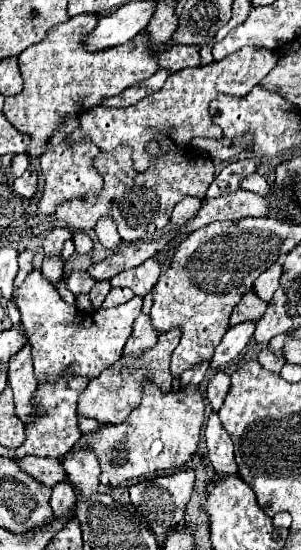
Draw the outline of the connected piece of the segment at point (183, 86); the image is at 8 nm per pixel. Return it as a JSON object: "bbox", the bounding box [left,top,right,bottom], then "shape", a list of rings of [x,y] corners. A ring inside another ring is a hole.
{"bbox":[64,47,278,171],"shape":[[[242,47],[242,51],[236,51],[234,55],[228,55],[222,61],[214,61],[206,67],[194,67],[194,69],[182,69],[168,77],[164,87],[158,93],[148,95],[146,99],[140,99],[138,103],[120,109],[120,107],[94,107],[84,111],[78,121],[80,125],[66,135],[64,143],[74,145],[82,143],[86,137],[98,145],[102,151],[112,151],[118,147],[130,147],[132,149],[132,161],[136,171],[146,171],[150,163],[156,159],[164,159],[168,153],[188,151],[192,145],[192,139],[196,137],[210,137],[210,139],[222,139],[222,129],[214,125],[208,103],[220,95],[246,95],[254,85],[258,85],[276,65],[278,53],[266,51],[258,47]],[[150,141],[158,141],[160,151],[156,155],[150,155],[146,151],[146,145]]]}

